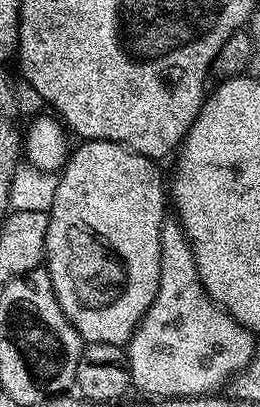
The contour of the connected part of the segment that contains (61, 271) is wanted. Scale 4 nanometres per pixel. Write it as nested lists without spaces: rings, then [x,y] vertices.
[[[87,139],[78,142],[72,148],[71,154],[65,161],[63,170],[55,183],[53,205],[49,208],[49,225],[47,227],[47,245],[45,246],[44,266],[51,277],[51,285],[55,289],[55,297],[71,325],[81,334],[85,343],[102,343],[125,347],[141,319],[147,313],[151,301],[155,301],[155,293],[159,289],[159,257],[161,256],[161,227],[167,221],[165,203],[167,207],[167,183],[161,180],[161,171],[156,162],[145,155],[135,153],[131,148],[121,143]]]

